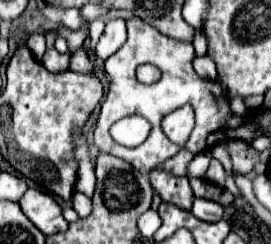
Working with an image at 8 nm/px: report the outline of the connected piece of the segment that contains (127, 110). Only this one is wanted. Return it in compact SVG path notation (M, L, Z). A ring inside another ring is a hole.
M137 18L137 22L127 22L127 30L129 30L127 42L113 56L109 56L105 60L105 72L109 74L109 92L105 96L105 104L101 106L101 114L99 114L99 120L95 126L95 144L97 144L99 152L123 158L125 162L135 166L135 170L139 170L141 174L149 174L153 168L163 164L167 158L173 158L181 150L181 146L173 144L161 130L161 120L169 112L181 108L183 104L193 106L195 128L185 144L185 148L199 154L203 150L209 150L213 144L217 144L219 138L215 138L215 134L225 132L225 118L231 116L231 110L229 110L227 100L221 100L221 104L225 104L225 106L223 106L223 110L219 108L219 98L225 98L221 84L213 82L213 80L203 80L193 70L191 62L195 58L195 50L189 42L177 42L169 36L163 36L159 30L145 24L141 18ZM145 62L155 64L163 72L161 80L153 86L145 86L135 80L135 68ZM131 114L141 114L151 124L151 132L149 132L147 140L137 148L125 148L121 144L117 144L109 134L109 126L113 122L117 122L119 118L131 116Z

